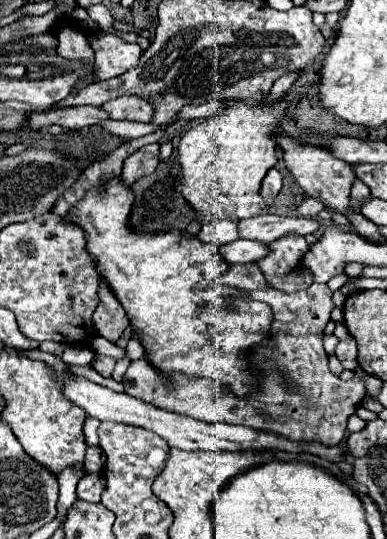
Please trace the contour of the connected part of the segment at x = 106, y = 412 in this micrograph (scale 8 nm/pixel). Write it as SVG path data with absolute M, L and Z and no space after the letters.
M58 375L62 385L64 385L64 395L74 403L80 405L90 417L96 417L98 421L116 421L116 423L128 423L128 425L136 425L136 427L144 427L150 429L154 433L158 433L162 439L166 439L166 443L170 447L182 449L182 451L242 451L242 449L276 449L276 451L292 451L292 453L312 453L316 457L322 459L330 459L330 461L342 461L344 457L344 449L342 447L326 447L320 443L302 443L302 441L288 441L280 435L274 433L266 433L266 431L256 431L250 427L238 427L238 425L228 425L228 423L206 423L206 421L196 421L192 417L174 413L174 411L166 411L166 409L158 409L152 407L150 403L144 403L136 397L130 397L126 393L114 393L108 387L96 385L84 377L72 377L66 379L64 375Z

